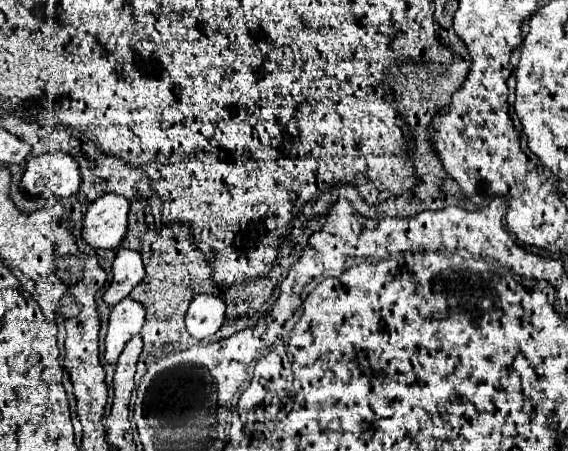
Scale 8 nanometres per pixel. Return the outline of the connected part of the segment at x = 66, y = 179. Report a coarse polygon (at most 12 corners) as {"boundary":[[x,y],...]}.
{"boundary":[[64,151],[26,161],[26,197],[70,197],[80,187]]}

